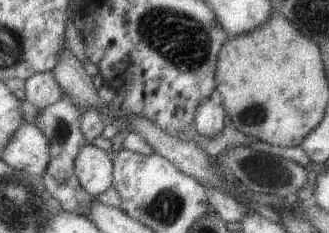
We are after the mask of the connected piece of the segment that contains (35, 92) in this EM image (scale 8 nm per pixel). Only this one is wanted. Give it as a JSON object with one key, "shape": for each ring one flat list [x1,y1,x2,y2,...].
{"shape":[[51,71,37,72,24,80,24,99,37,109,45,108,61,99,61,87]]}

